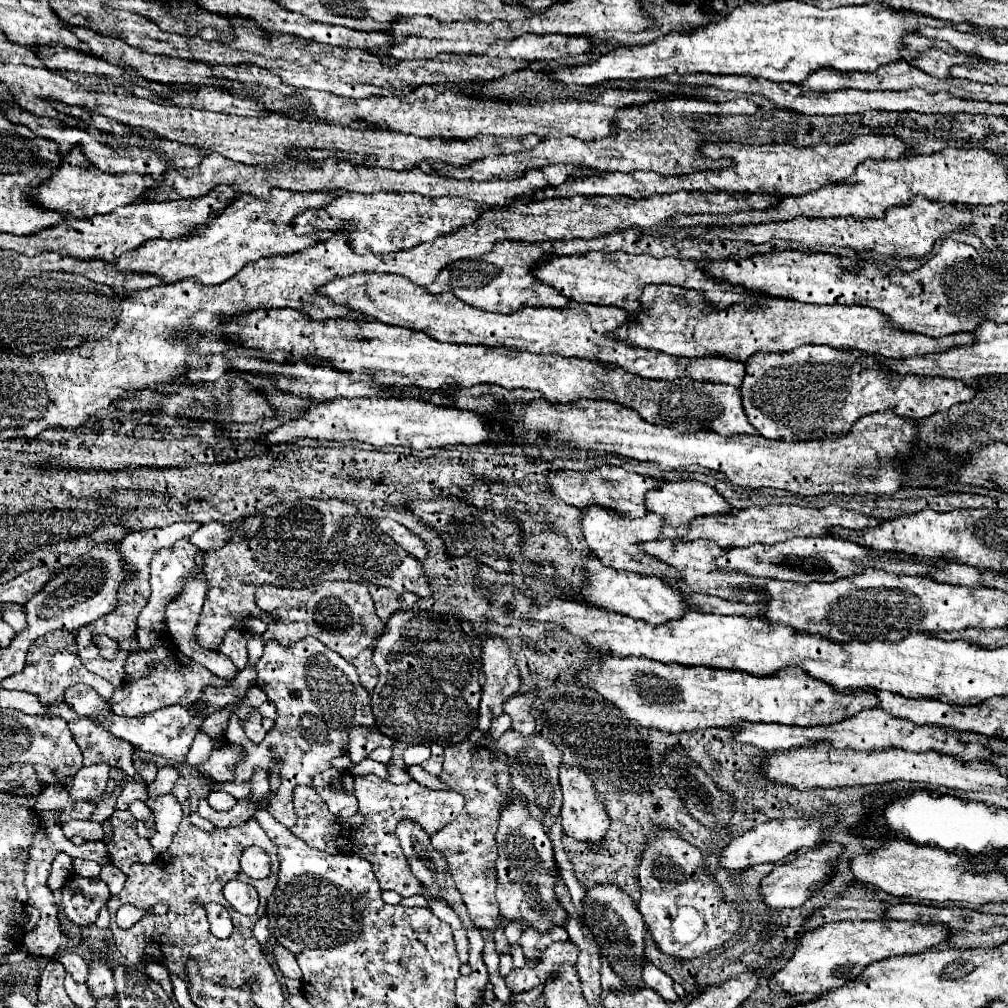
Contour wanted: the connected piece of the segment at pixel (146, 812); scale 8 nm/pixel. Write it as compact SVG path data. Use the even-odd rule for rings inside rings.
M136 800L136 802L132 802L130 804L130 808L128 808L130 812L132 812L132 816L136 818L136 820L142 820L146 826L154 826L154 816L152 816L152 812L150 812L150 808L146 808L140 800Z

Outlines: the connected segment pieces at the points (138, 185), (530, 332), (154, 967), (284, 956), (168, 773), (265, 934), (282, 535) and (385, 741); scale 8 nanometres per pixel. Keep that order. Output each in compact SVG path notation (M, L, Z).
M72 148L64 158L62 166L46 184L40 184L34 188L34 200L42 204L42 208L50 208L54 212L62 212L62 216L74 216L74 218L90 218L96 214L108 214L118 206L126 206L132 202L138 202L142 194L152 188L154 178L152 176L140 176L140 174L102 174L96 166L92 166L80 148Z
M354 274L340 278L338 282L326 284L322 288L326 296L334 302L350 304L352 310L376 318L384 324L410 328L424 332L434 340L452 342L452 344L482 344L482 346L506 346L512 350L534 352L534 354L558 354L558 356L576 356L584 360L598 360L602 364L622 366L626 372L632 372L642 378L674 380L688 376L700 382L720 382L740 386L746 366L738 360L724 356L704 356L704 358L682 358L670 356L664 352L644 350L626 344L624 340L610 338L610 332L620 328L630 320L622 308L602 306L602 304L578 304L570 302L566 308L522 308L512 314L496 314L474 308L450 292L430 294L426 288L406 280L398 274Z
M148 962L148 964L146 964L146 974L148 974L154 982L158 982L158 984L164 988L164 992L172 998L172 984L170 984L170 978L168 978L168 970L166 970L162 964L158 964L158 962Z
M272 944L272 946L268 948L268 954L276 960L274 964L278 966L278 970L280 970L284 976L296 978L296 980L302 978L300 966L298 966L298 962L294 960L294 954L290 954L282 944Z
M168 764L168 766L162 766L158 768L158 776L156 776L156 782L152 782L148 786L148 794L150 798L156 798L160 794L168 794L172 792L172 786L174 782L178 780L180 772L178 772L178 764Z
M266 916L258 918L256 924L254 924L254 936L258 938L258 942L262 944L262 948L266 948L268 944L268 938L270 938L270 932L268 932L268 926L266 926Z
M302 498L294 502L278 502L274 508L266 508L262 512L264 524L258 530L254 538L234 536L228 540L222 548L208 550L204 556L204 574L208 580L208 594L204 600L202 614L198 618L196 636L198 642L202 642L204 648L214 650L218 648L222 636L230 628L246 628L246 622L250 616L262 616L262 612L256 608L256 588L264 582L272 582L276 586L314 586L318 582L326 580L350 580L364 586L386 586L394 592L414 592L418 596L432 596L430 584L424 576L420 560L416 560L412 554L408 554L404 548L400 548L390 536L386 536L376 522L370 516L364 516L358 508L344 504L336 498L332 500L312 500Z
M356 726L350 732L348 754L350 754L352 762L362 762L368 756L368 752L378 746L390 748L392 740L388 736L384 736L382 732L378 732L376 728L366 728L366 726Z

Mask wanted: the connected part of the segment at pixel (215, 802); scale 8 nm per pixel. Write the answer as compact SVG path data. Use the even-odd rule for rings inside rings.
M210 792L208 804L210 804L214 810L230 810L230 808L234 806L234 798L228 796L226 792Z

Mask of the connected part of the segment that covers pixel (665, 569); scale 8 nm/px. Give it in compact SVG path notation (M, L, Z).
M590 506L590 508L584 510L584 516L582 516L582 532L584 532L584 538L586 538L592 554L596 558L600 558L602 564L606 564L614 570L628 570L628 572L636 572L636 574L642 574L642 576L682 580L682 574L676 568L670 568L662 560L654 560L654 556L650 556L650 554L646 554L638 548L640 542L660 538L660 534L662 534L662 516L658 516L658 514L648 512L642 518L630 520L630 518L622 518L622 516L606 510L606 508Z

